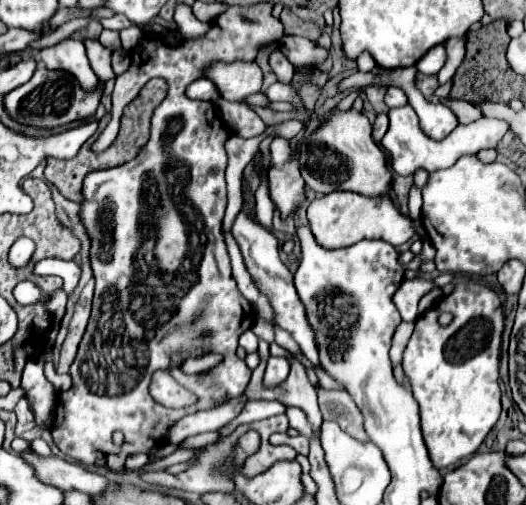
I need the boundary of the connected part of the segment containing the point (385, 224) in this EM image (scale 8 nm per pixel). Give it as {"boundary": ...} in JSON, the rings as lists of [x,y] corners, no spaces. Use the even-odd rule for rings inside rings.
{"boundary":[[[333,191],[327,195],[317,197],[307,209],[311,233],[315,235],[321,247],[339,249],[359,243],[363,239],[381,239],[399,247],[409,239],[423,237],[421,221],[413,221],[399,211],[399,207],[391,201],[391,197],[361,197],[359,193],[350,191]]]}

